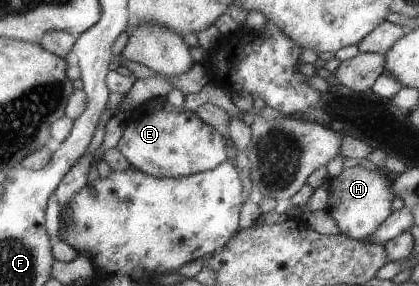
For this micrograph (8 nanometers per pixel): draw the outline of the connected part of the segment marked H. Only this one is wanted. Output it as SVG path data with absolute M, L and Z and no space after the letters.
M367 159L355 167L342 170L336 178L327 180L334 183L331 191L331 198L334 200L331 202L329 212L336 221L339 234L343 236L366 241L394 212L395 195L391 185L393 177L384 170L375 168Z

